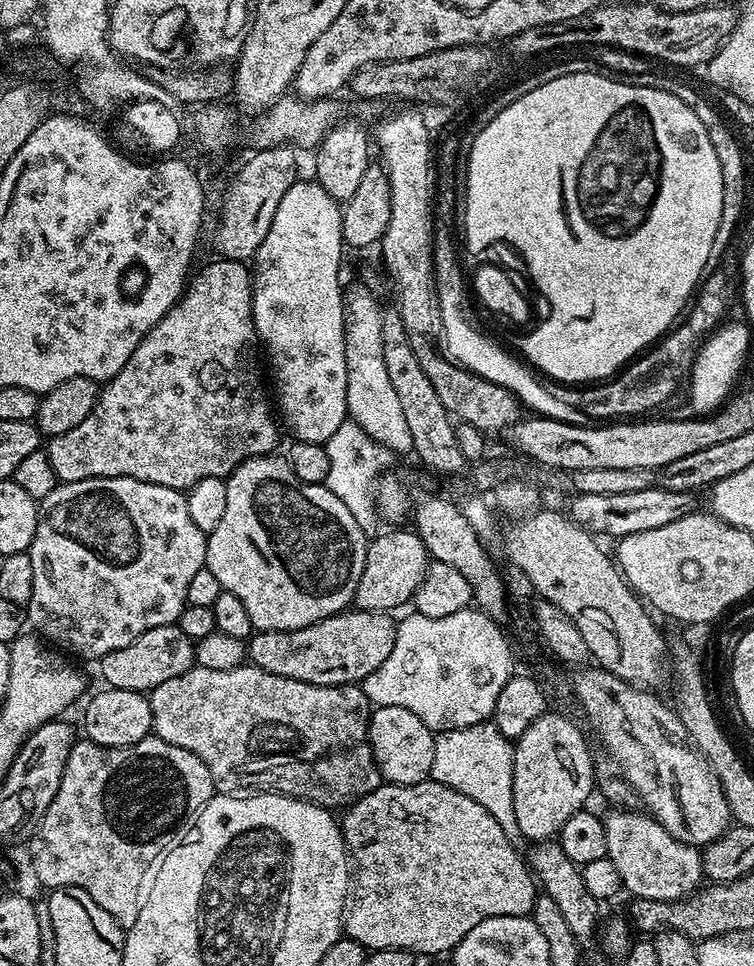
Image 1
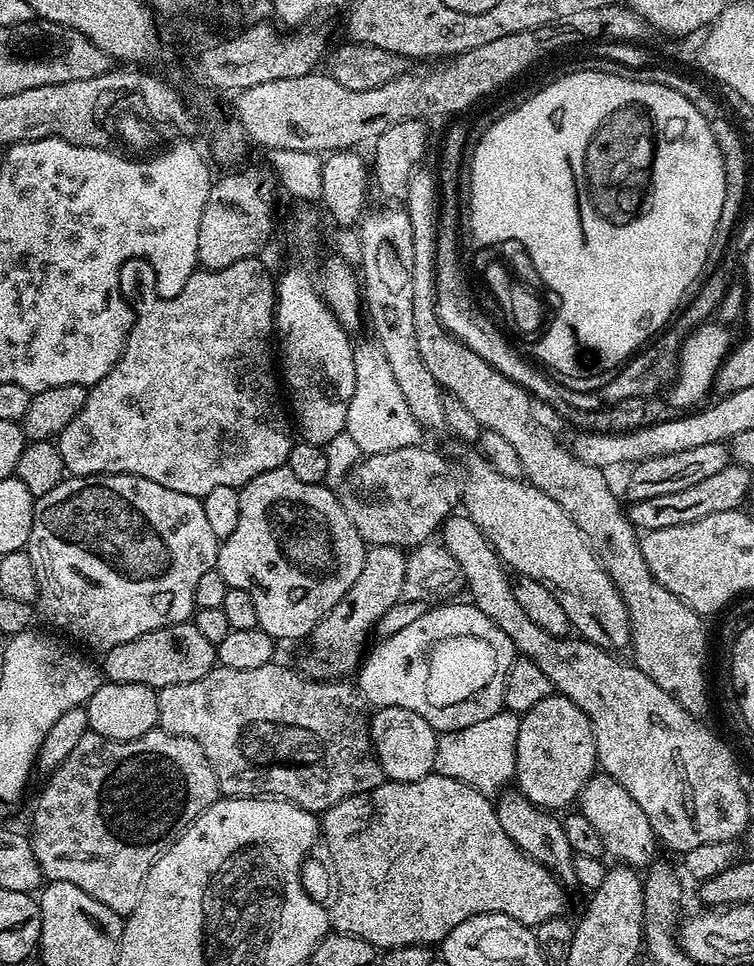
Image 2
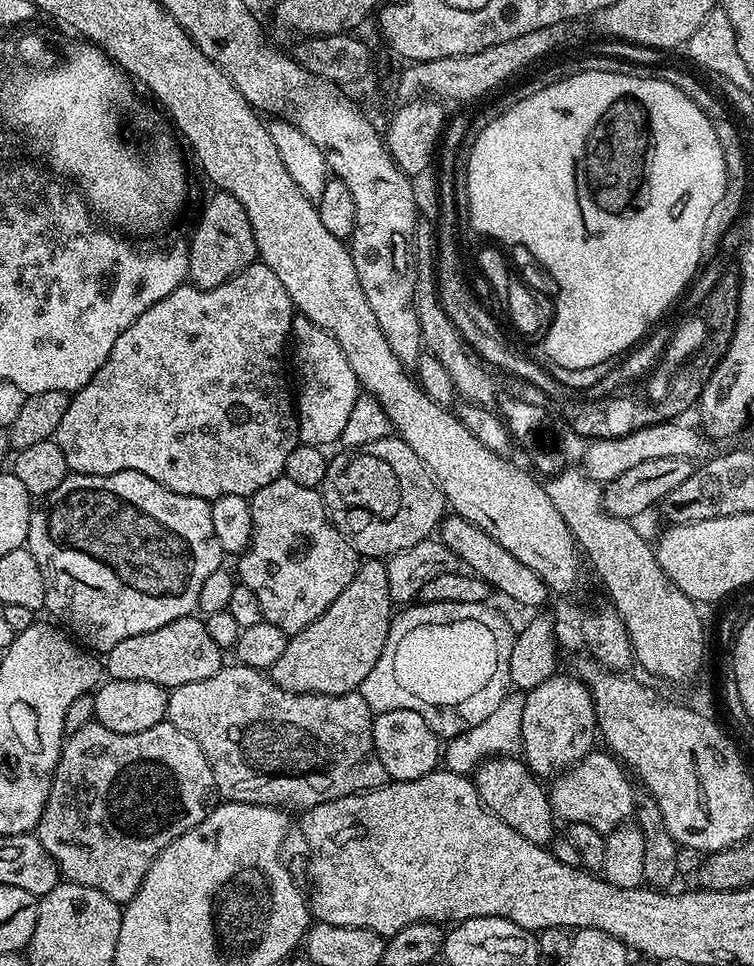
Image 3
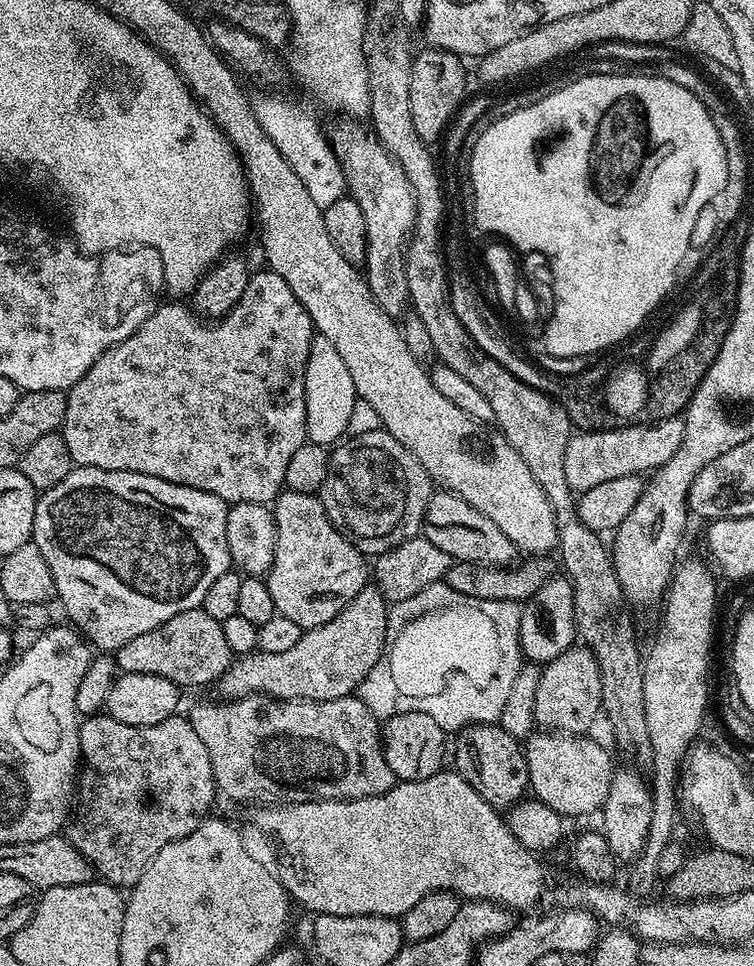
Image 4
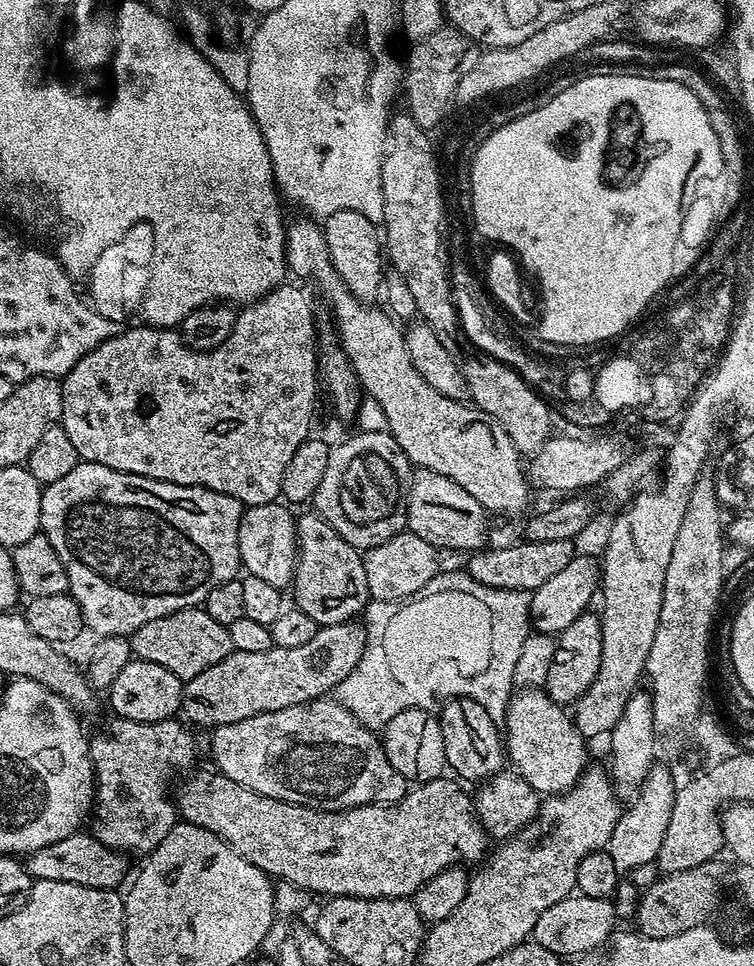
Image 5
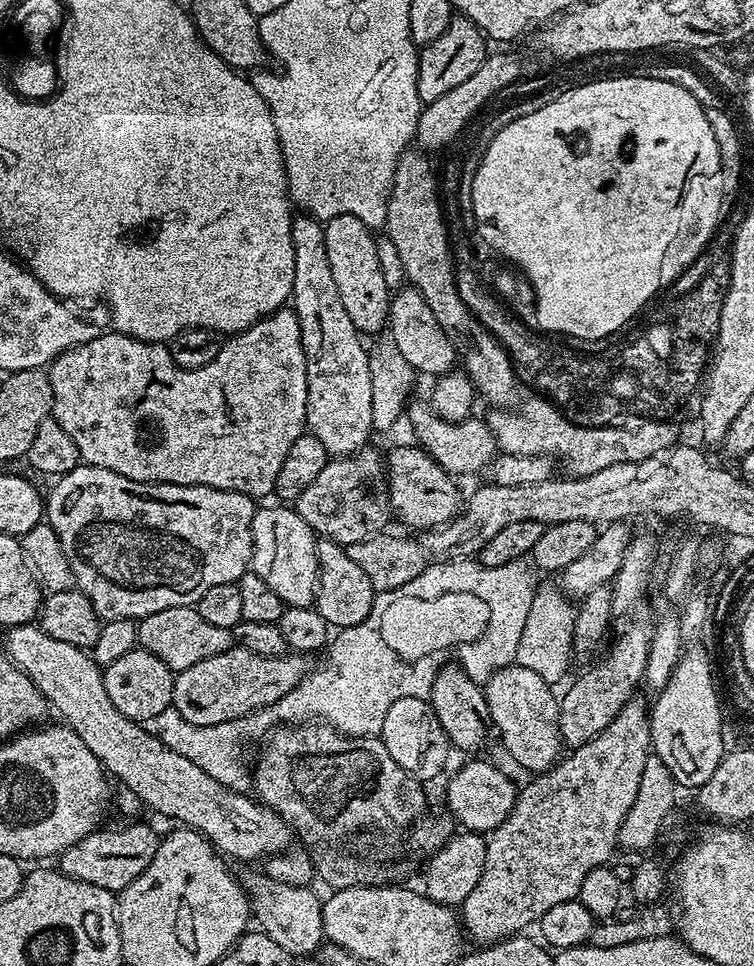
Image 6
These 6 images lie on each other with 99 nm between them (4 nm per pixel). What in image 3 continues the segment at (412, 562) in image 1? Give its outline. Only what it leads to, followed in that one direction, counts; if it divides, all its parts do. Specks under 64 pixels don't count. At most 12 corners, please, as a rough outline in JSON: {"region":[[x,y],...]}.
{"region":[[388,565],[289,639],[270,670],[287,692],[357,691],[382,658],[394,605]]}

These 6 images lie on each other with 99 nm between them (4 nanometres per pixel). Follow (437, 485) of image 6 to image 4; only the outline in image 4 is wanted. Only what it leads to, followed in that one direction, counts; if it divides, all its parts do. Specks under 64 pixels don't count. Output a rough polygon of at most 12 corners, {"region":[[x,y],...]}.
{"region":[[433,491],[422,535],[453,561],[491,568],[518,549],[482,510]]}

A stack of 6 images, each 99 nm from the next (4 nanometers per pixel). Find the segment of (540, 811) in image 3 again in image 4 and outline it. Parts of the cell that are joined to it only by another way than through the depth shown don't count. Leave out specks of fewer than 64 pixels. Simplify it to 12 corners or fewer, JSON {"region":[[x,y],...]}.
{"region":[[499,723],[469,724],[455,771],[491,808],[529,791],[521,741]]}

